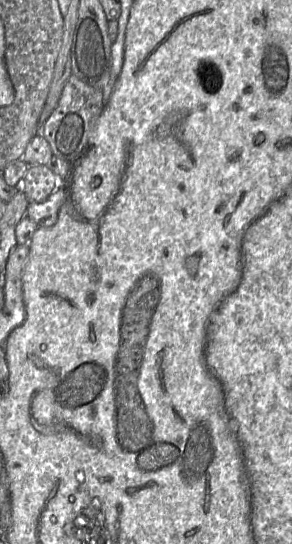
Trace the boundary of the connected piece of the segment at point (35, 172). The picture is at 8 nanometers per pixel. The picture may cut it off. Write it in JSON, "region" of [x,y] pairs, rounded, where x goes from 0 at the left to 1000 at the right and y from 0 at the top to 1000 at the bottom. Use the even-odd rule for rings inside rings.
{"region":[[[99,303],[79,324],[68,346],[96,364],[99,371],[144,371],[182,355],[202,331],[195,324],[158,303]]]}

